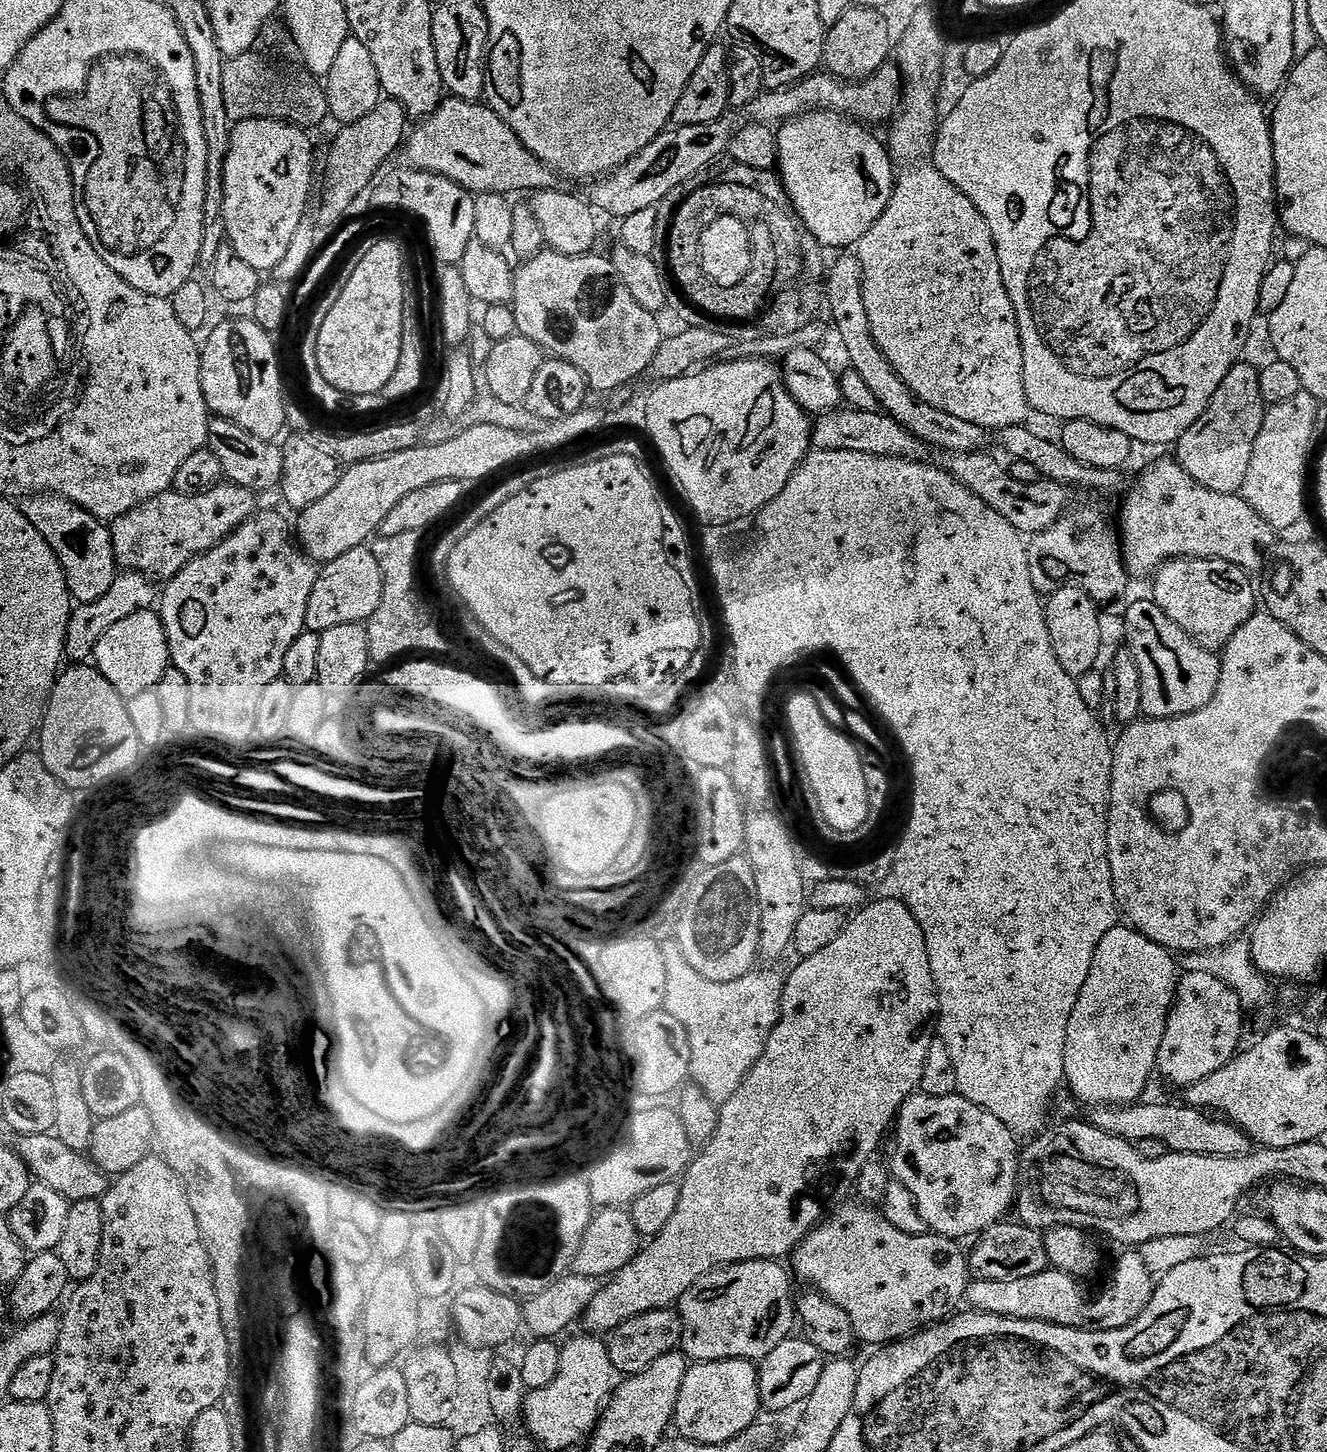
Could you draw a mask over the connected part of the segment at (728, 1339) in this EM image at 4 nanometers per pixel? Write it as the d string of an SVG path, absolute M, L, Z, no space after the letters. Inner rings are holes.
M743 1260L741 1264L725 1264L696 1280L678 1301L679 1351L692 1362L759 1362L774 1346L789 1339L796 1320L792 1296L794 1280L789 1269L782 1265L774 1260Z

